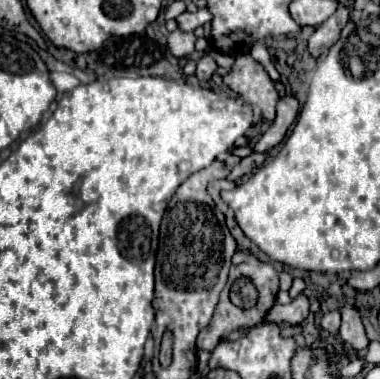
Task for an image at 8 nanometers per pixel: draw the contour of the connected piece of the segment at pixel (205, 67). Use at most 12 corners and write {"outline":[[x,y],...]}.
{"outline":[[204,54],[198,60],[196,76],[200,80],[210,80],[218,66]]}

